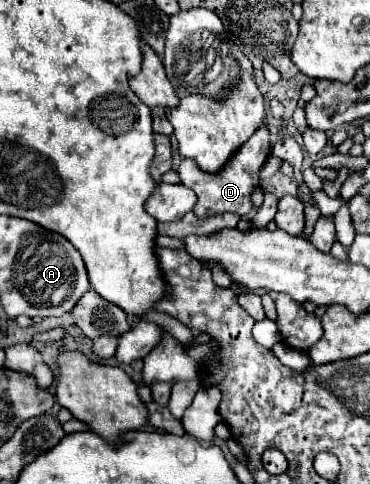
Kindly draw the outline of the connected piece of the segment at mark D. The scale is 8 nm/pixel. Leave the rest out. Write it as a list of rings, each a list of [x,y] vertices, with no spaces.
[[[260,127],[240,147],[240,151],[230,159],[230,163],[220,173],[216,173],[216,175],[208,175],[204,171],[200,171],[200,167],[192,159],[184,159],[180,163],[178,175],[180,175],[180,181],[186,187],[190,187],[196,193],[196,197],[198,197],[194,213],[200,219],[214,217],[214,215],[220,215],[220,213],[246,215],[252,209],[252,193],[260,185],[260,177],[258,175],[260,175],[260,169],[262,169],[262,165],[264,165],[268,155],[270,155],[270,133],[268,133],[266,127]]]

